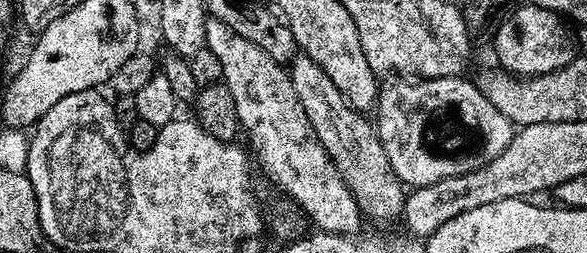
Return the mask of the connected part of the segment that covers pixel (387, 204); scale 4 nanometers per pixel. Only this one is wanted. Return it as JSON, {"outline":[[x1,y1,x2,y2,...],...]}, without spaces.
{"outline":[[297,54,291,60,290,74,294,93,298,93,298,101,302,101,302,109,306,109,306,117,310,117,314,133,318,133,318,141,322,141,330,153,334,165,356,198,361,216,368,218,369,215,380,223,399,220,404,212,406,188,386,157,386,149,382,149,375,126,369,120,367,123,361,112,345,103,334,81,326,77,324,70,309,55]]}

